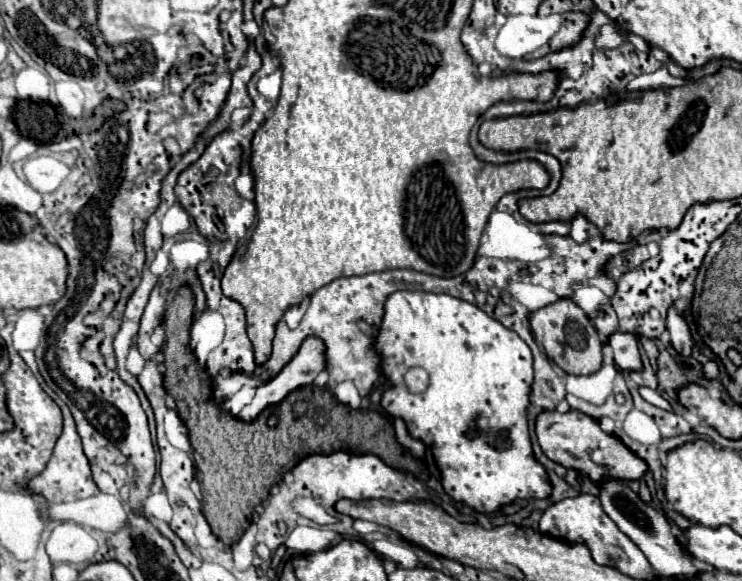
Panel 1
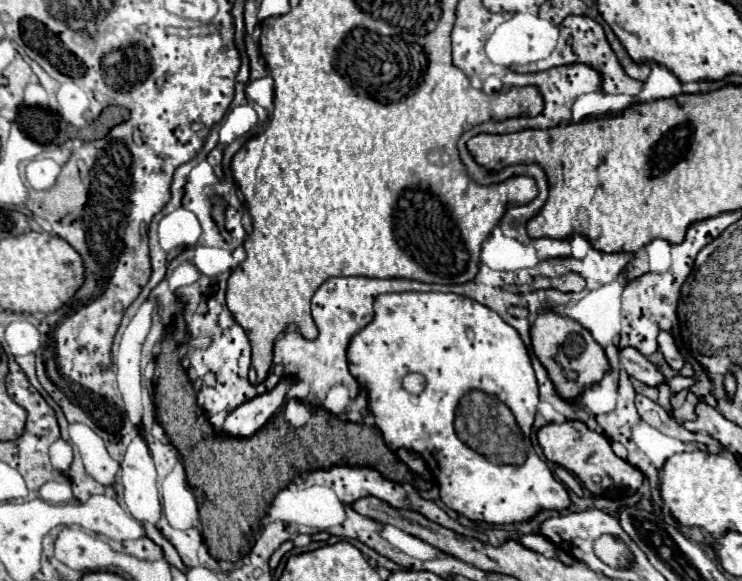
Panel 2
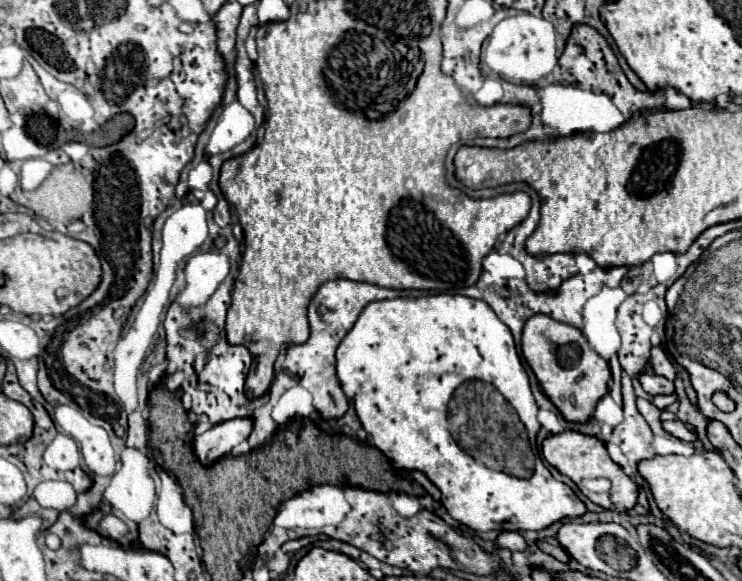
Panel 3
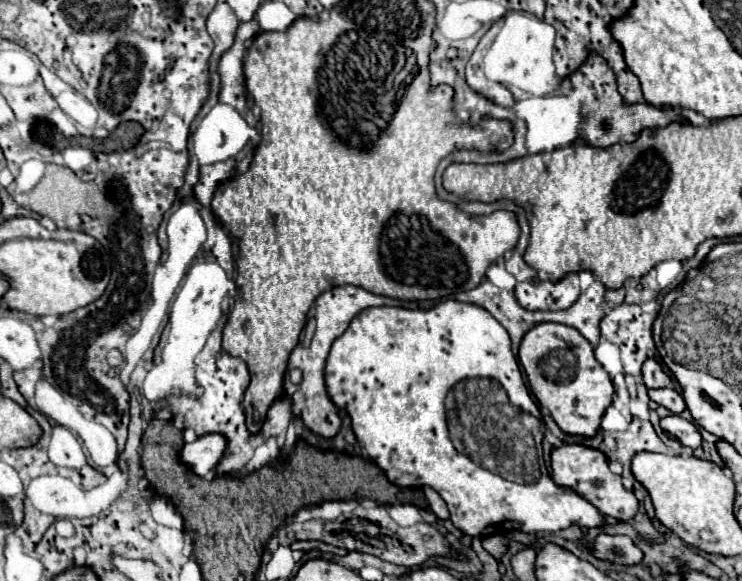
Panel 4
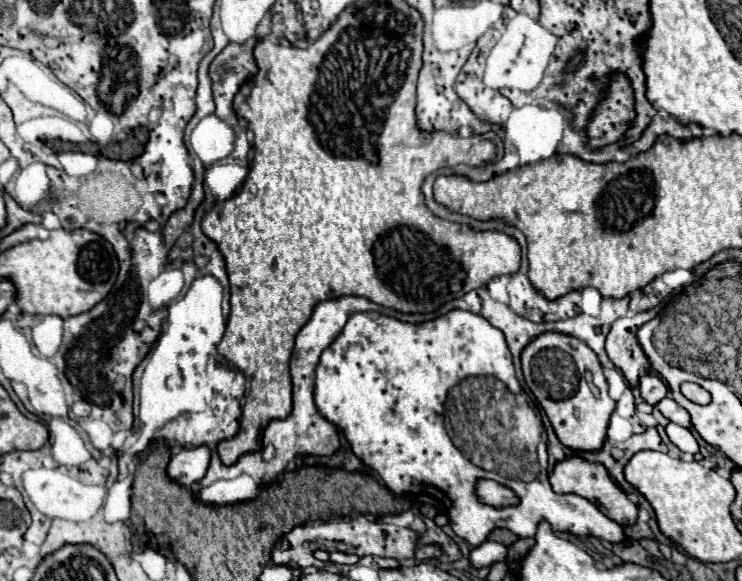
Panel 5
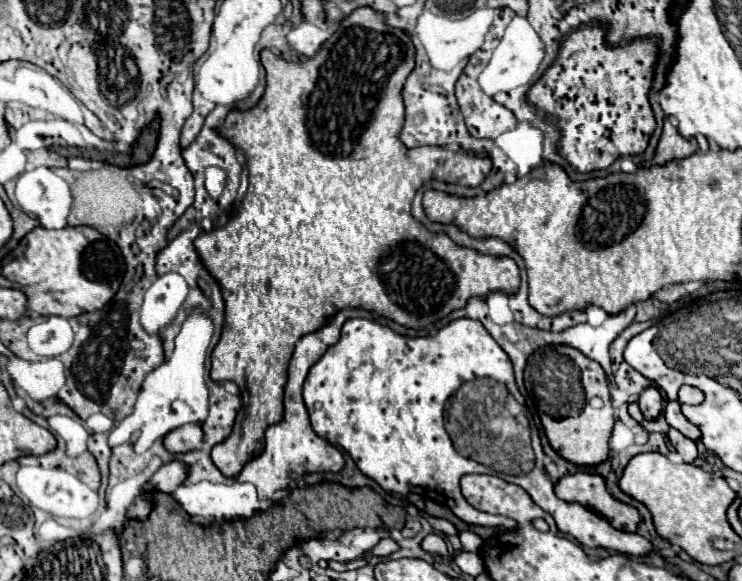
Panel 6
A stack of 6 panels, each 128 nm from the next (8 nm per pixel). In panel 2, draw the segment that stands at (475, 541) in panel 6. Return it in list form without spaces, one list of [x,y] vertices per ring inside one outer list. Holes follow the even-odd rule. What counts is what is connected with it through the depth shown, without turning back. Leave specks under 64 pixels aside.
[[[398,292],[378,296],[374,302],[374,320],[350,340],[348,364],[350,372],[356,376],[360,386],[368,388],[370,408],[380,428],[386,444],[392,450],[408,448],[422,454],[430,470],[434,470],[442,502],[464,514],[470,520],[490,522],[490,524],[510,524],[530,520],[540,508],[562,510],[570,504],[566,488],[554,480],[550,468],[538,454],[528,448],[524,464],[492,464],[486,456],[468,448],[454,430],[454,416],[460,400],[472,392],[480,390],[484,394],[500,398],[514,414],[525,439],[530,438],[532,422],[538,406],[538,382],[530,362],[530,354],[520,340],[520,334],[506,324],[496,312],[478,304],[472,298],[444,292]],[[402,372],[422,372],[426,378],[426,388],[422,394],[414,396],[402,388]]]

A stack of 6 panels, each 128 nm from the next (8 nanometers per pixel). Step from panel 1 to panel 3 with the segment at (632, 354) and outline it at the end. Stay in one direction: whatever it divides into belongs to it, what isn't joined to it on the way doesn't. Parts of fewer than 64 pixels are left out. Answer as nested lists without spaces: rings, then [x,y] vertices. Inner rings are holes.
[[[642,372],[642,374],[638,376],[638,380],[640,380],[642,388],[644,388],[648,394],[652,394],[652,396],[656,396],[656,394],[666,394],[666,392],[672,392],[672,390],[674,390],[674,384],[672,384],[670,380],[664,380],[664,376],[656,376],[656,374],[652,374],[652,372]]]

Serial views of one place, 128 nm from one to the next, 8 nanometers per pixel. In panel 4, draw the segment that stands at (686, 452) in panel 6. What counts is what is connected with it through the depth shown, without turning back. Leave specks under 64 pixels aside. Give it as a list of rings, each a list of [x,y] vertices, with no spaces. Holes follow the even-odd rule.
[[[666,416],[660,420],[660,426],[662,430],[674,434],[684,446],[690,446],[690,448],[698,448],[700,442],[702,442],[702,436],[700,436],[700,430],[694,422],[688,422],[680,416]]]

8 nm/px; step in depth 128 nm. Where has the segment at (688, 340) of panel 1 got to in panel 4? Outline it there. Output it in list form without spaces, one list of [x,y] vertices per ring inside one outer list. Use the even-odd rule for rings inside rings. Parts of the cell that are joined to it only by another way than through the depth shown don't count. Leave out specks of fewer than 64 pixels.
[[[656,358],[644,362],[642,374],[644,374],[644,382],[646,382],[648,388],[664,388],[664,386],[672,386],[670,376],[664,372],[662,364],[660,364]]]

